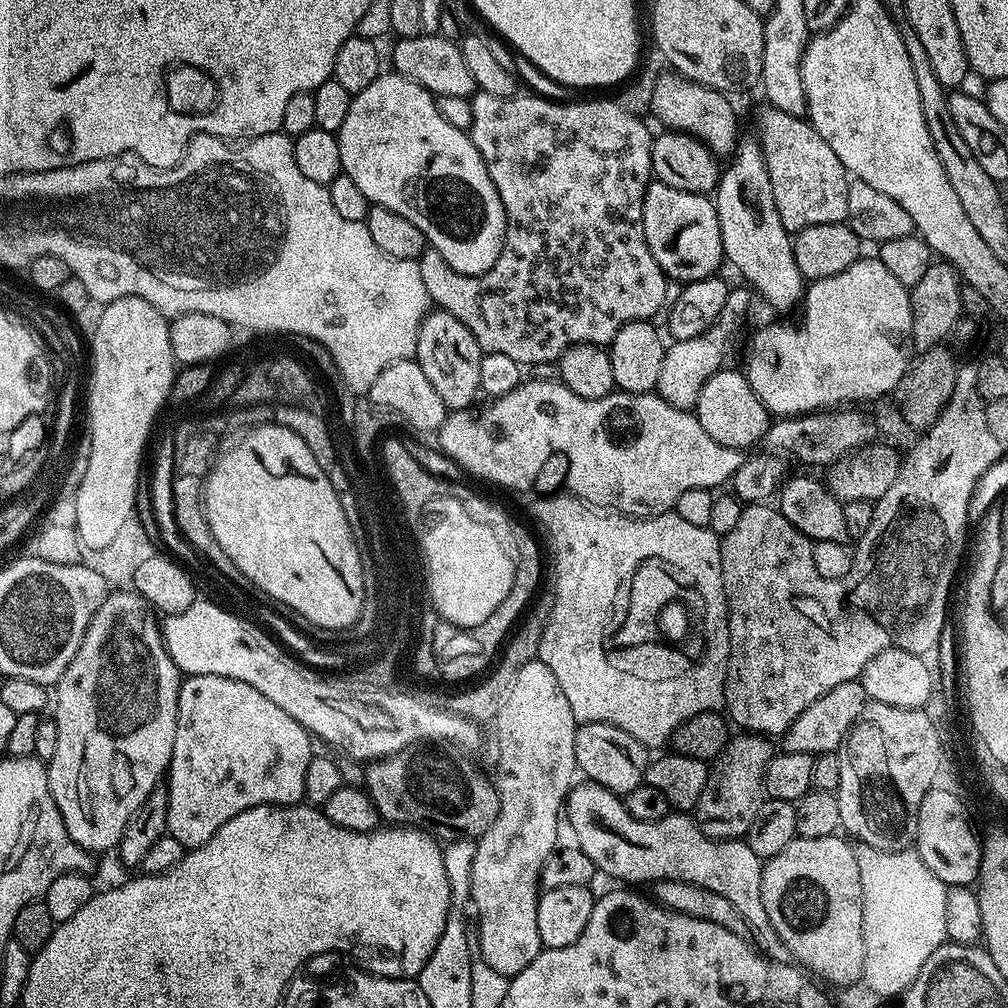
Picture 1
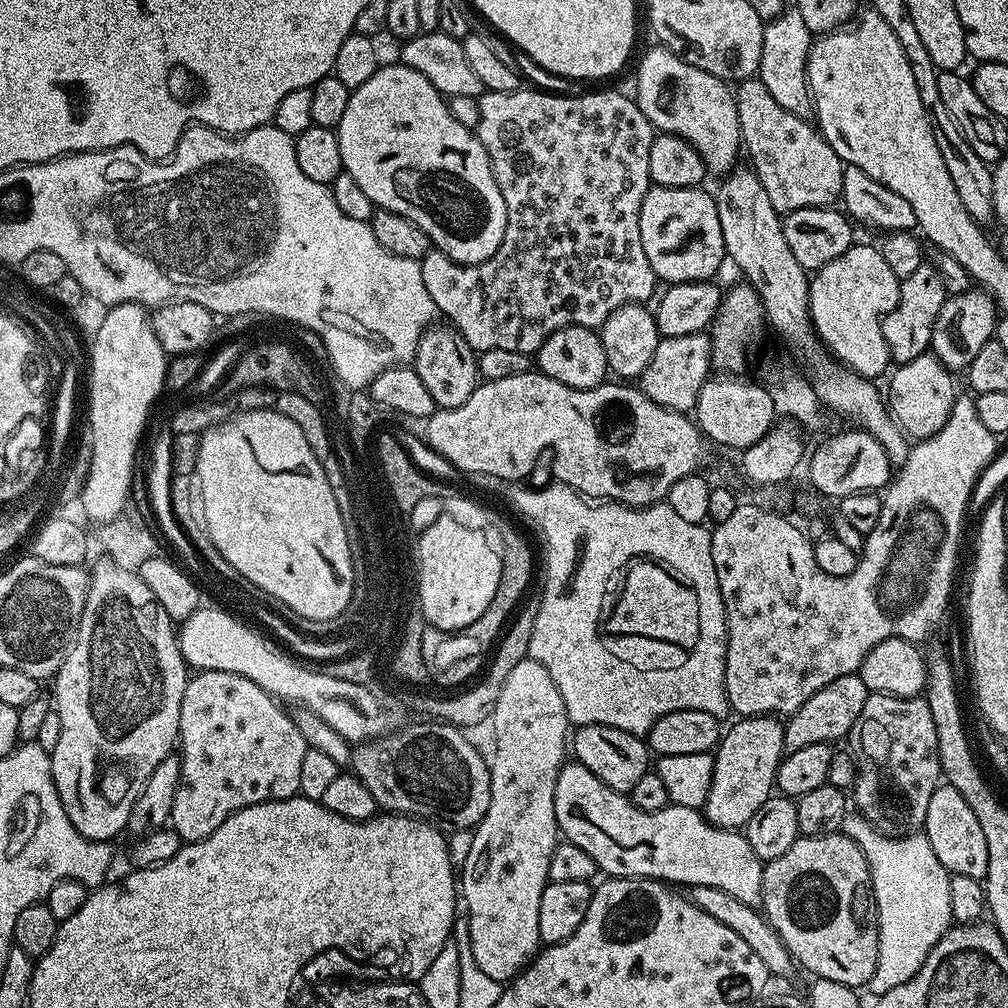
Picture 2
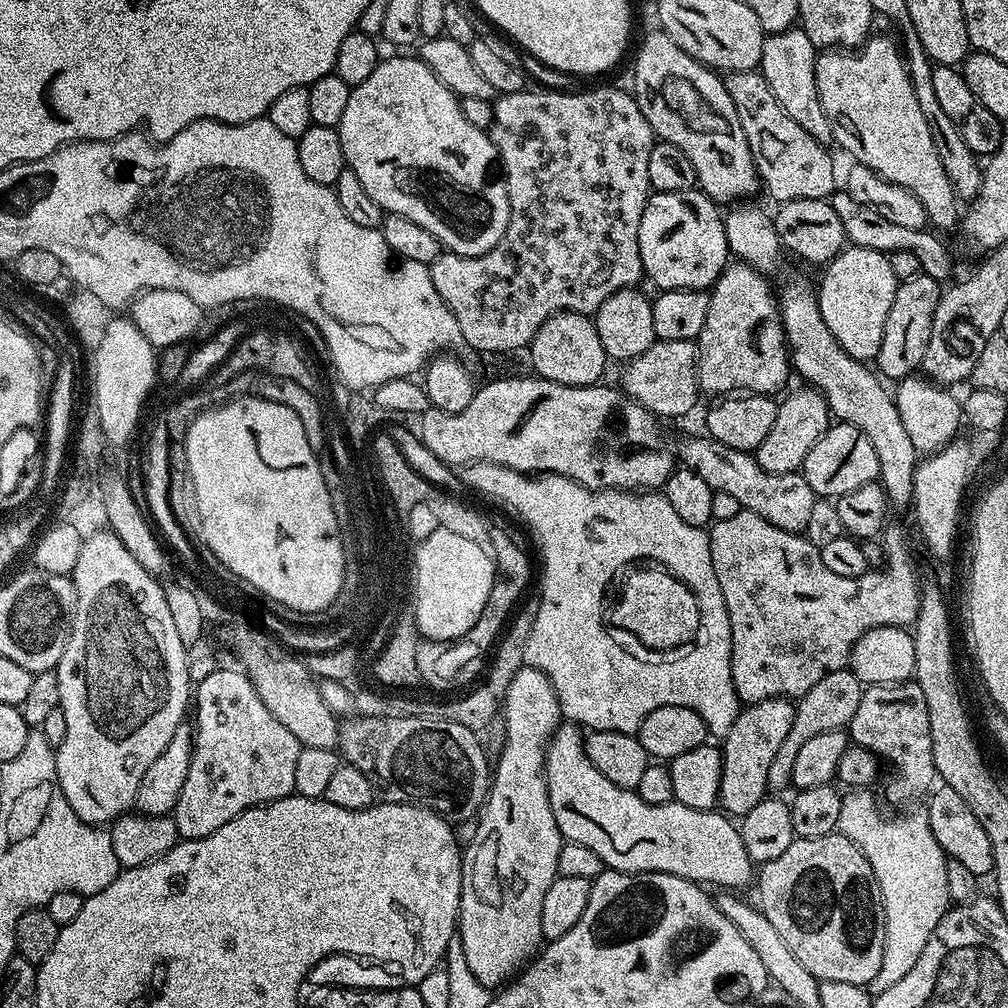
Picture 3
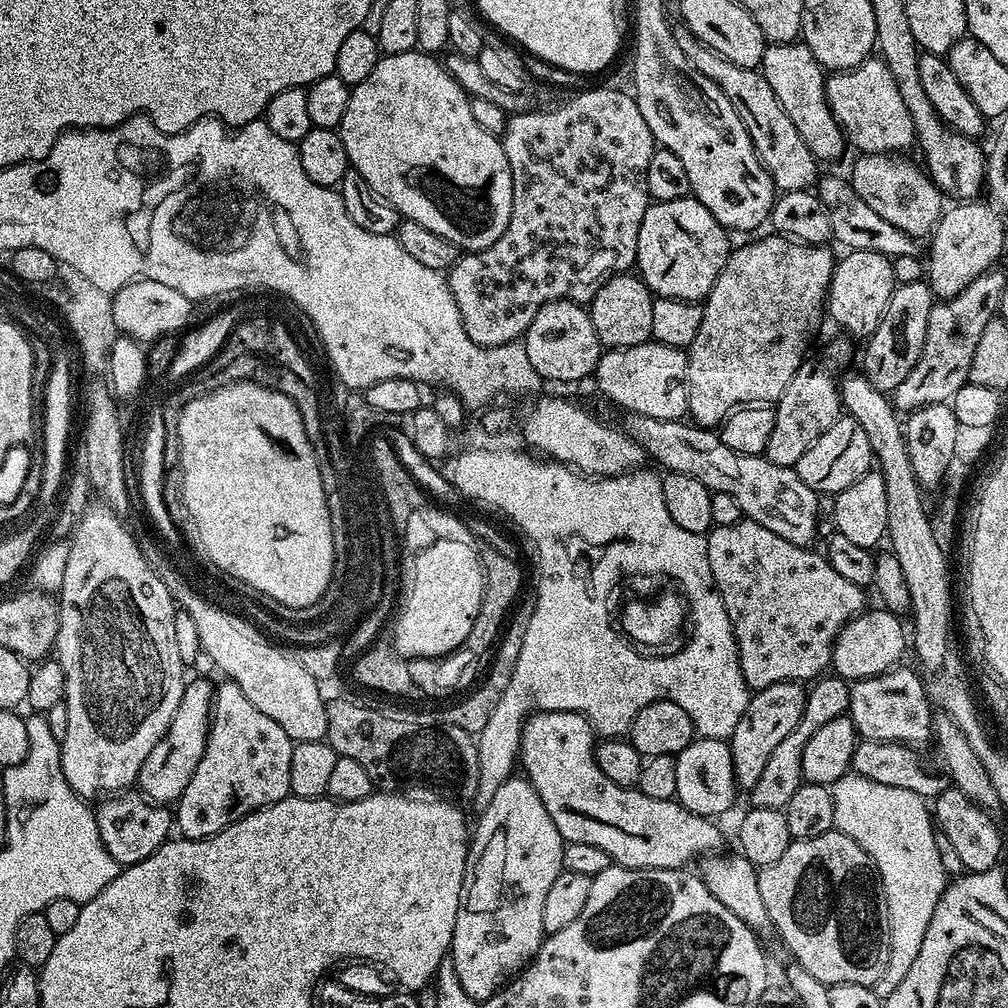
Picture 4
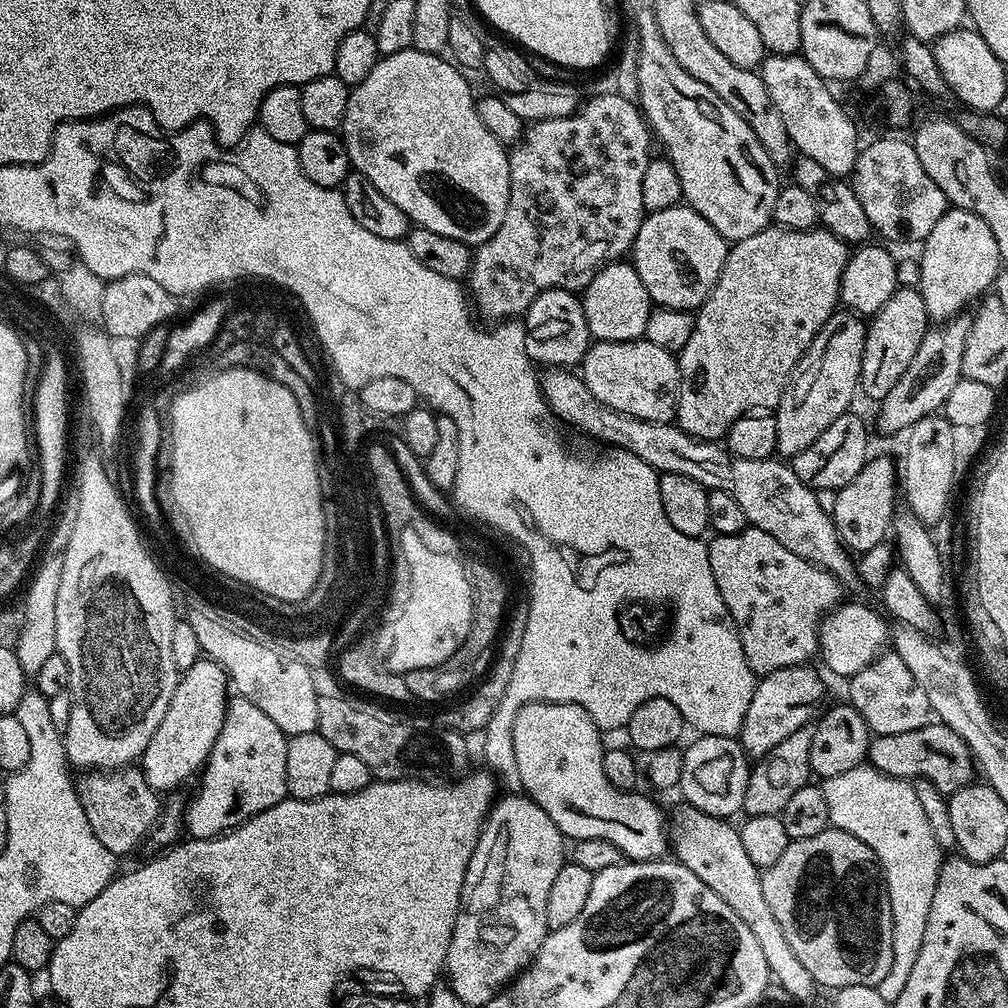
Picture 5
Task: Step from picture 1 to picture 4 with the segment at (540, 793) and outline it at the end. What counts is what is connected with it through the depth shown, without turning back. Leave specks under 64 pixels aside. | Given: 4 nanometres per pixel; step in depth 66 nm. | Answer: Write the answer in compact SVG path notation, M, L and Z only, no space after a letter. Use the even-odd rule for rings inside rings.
M514 774L498 790L487 797L484 813L470 836L468 861L464 871L464 893L460 895L458 918L452 931L450 955L462 988L477 1002L489 1000L505 984L520 975L546 939L542 926L542 910L546 907L546 893L554 878L564 871L562 850L566 841L554 826L554 818L546 814L542 798L523 775Z

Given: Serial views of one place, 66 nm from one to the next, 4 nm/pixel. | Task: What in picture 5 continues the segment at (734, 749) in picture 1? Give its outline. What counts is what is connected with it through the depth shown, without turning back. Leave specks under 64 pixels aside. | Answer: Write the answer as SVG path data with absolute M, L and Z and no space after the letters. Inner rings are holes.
M808 664L786 666L782 670L774 670L759 677L754 698L750 698L750 710L746 710L746 718L738 733L740 745L749 757L766 755L770 749L778 746L778 742L790 738L794 730L809 727L810 721L817 715L816 707L823 700L824 680Z

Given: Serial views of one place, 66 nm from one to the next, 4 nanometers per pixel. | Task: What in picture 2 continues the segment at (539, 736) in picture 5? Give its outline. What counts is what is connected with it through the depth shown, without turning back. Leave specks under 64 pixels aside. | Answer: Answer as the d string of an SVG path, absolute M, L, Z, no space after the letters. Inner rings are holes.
M575 762L565 763L558 774L558 782L554 786L554 814L556 815L556 826L559 835L563 837L567 843L574 846L582 846L582 850L586 850L586 854L590 854L590 858L594 858L597 869L601 873L607 874L609 877L615 878L618 876L634 876L637 878L647 878L650 880L662 880L672 886L715 886L717 890L726 890L726 894L734 894L734 898L738 898L738 902L746 902L746 906L751 908L760 908L764 891L762 890L762 878L764 877L764 864L756 857L754 850L750 850L750 842L739 831L731 828L716 828L710 821L706 819L703 811L695 808L687 808L686 806L678 806L677 804L669 803L668 807L658 810L657 812L647 812L638 806L632 804L631 799L623 792L615 792L610 790L610 786L606 786L594 774L590 774L590 770L586 770L586 766Z

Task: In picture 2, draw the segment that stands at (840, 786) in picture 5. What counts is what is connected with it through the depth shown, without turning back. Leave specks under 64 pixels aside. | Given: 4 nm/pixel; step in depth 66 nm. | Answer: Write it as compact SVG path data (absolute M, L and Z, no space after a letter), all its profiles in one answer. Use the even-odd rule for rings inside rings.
M849 814L844 818L843 835L851 838L862 850L872 875L872 898L876 901L876 921L880 924L878 938L878 962L872 977L868 979L867 991L872 991L873 997L894 990L894 986L902 986L918 974L922 962L930 954L944 933L953 923L950 910L950 882L952 876L938 862L938 854L934 854L934 846L930 846L927 836L913 834L911 836L883 836L872 826L872 823L859 814Z

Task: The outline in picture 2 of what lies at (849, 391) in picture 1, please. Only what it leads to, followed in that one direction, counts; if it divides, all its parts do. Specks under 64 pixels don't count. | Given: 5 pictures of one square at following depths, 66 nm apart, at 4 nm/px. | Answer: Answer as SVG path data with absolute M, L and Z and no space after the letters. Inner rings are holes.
M853 243L834 262L822 266L811 277L809 286L809 310L812 314L813 326L822 339L825 347L841 364L852 368L860 376L877 378L884 371L889 371L890 357L886 338L884 337L884 317L890 315L900 301L900 279L886 266L886 258L882 258L879 247L868 244Z

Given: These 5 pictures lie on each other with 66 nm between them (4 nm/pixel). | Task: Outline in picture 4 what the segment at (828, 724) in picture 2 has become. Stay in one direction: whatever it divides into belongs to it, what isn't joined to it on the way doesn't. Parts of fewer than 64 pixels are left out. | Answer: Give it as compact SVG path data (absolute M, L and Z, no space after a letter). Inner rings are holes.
M824 674L807 689L808 697L802 710L802 718L798 718L798 726L782 738L782 743L770 754L758 782L750 789L751 803L758 808L779 808L783 810L794 795L794 790L804 780L802 774L802 750L806 750L806 742L810 742L810 734L815 734L826 722L834 722L834 718L845 715L850 702L850 684L835 674Z

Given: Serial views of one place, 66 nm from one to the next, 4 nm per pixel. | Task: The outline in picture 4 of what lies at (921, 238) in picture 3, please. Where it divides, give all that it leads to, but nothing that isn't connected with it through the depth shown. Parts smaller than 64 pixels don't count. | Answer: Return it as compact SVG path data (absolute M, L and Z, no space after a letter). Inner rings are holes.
M826 176L819 179L814 191L820 201L826 206L830 217L832 237L840 242L849 251L861 251L882 253L889 258L895 258L902 254L911 257L921 257L924 252L923 243L917 238L891 226L890 222L875 213L860 195L854 190L851 181L847 177Z

